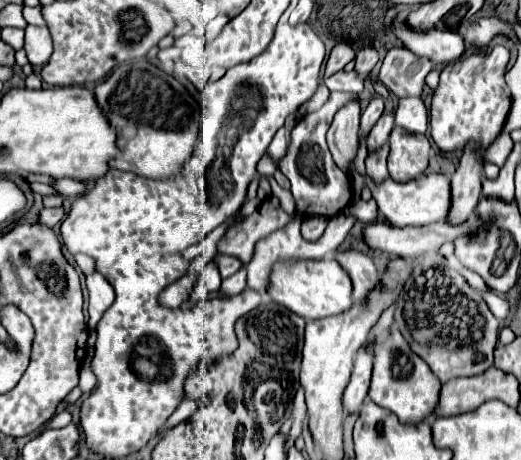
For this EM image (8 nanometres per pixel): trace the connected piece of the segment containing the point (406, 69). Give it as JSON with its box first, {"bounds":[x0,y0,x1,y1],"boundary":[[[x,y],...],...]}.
{"bounds":[379,46,435,96],"boundary":[[[399,46],[391,48],[383,60],[379,80],[397,96],[421,96],[425,86],[425,76],[435,64],[429,58],[411,54],[411,50]]]}

